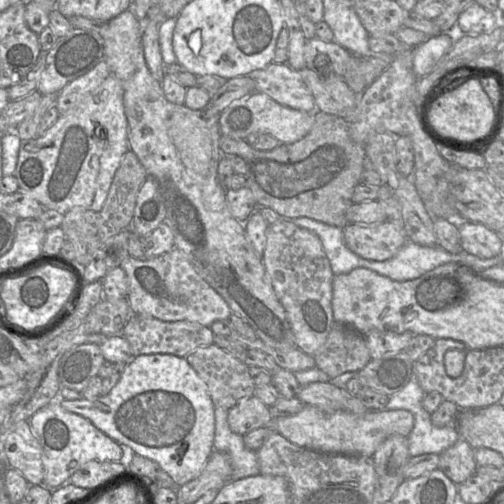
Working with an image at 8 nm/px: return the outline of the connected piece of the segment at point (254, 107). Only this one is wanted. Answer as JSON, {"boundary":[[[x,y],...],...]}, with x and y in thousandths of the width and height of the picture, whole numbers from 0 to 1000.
{"boundary":[[[512,181],[464,198],[435,228],[438,268],[484,278],[498,264],[528,264],[548,274],[558,286],[577,286],[597,278],[615,262],[621,246],[623,224],[562,210],[530,187]]]}

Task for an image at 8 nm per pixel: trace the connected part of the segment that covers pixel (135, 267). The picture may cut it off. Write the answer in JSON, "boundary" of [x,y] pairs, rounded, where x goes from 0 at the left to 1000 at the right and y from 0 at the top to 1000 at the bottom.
{"boundary":[[[351,492],[296,514],[254,508],[240,520],[238,532],[250,542],[252,593],[262,619],[323,637],[373,635],[413,649],[425,637],[454,633],[460,623],[444,591],[393,544]]]}

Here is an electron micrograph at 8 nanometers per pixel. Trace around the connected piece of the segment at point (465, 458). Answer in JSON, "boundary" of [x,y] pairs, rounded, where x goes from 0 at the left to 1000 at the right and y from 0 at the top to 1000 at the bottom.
{"boundary":[[[915,867],[871,905],[869,929],[905,962],[944,940],[948,921],[940,907],[940,889]]]}

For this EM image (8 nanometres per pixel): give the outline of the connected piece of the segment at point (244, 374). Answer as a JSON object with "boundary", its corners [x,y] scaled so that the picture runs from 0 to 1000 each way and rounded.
{"boundary":[[[427,681],[393,688],[367,710],[409,760],[425,808],[456,812],[482,790],[504,782],[508,762],[494,740],[494,726]]]}

